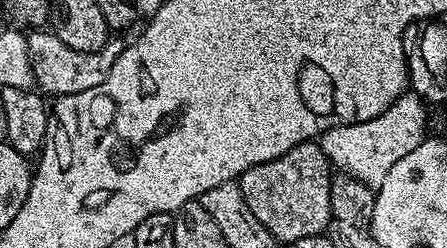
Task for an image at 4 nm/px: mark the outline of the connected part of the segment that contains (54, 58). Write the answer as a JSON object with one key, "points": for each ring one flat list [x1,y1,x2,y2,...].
{"points":[[46,29,31,30,26,44,30,50,30,68,34,70,35,84,50,97,84,93,84,89,92,89,103,83,112,65,116,65,116,57,120,57,123,48,121,42,111,41,98,51,84,53,76,49,68,49,68,45,64,45,64,41,60,41,58,35]]}

